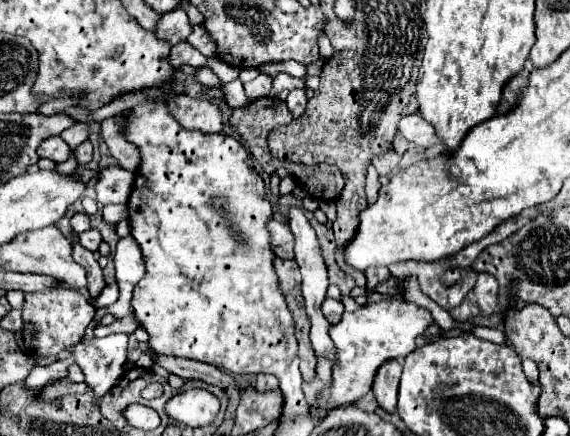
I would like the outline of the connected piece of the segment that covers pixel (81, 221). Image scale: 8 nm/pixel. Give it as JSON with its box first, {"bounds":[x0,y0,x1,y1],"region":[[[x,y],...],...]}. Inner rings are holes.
{"bounds":[69,214,89,232],"region":[[[75,214],[75,216],[71,216],[71,220],[69,220],[69,224],[71,224],[71,228],[73,228],[73,232],[85,232],[85,230],[89,230],[89,216],[87,214]]]}

